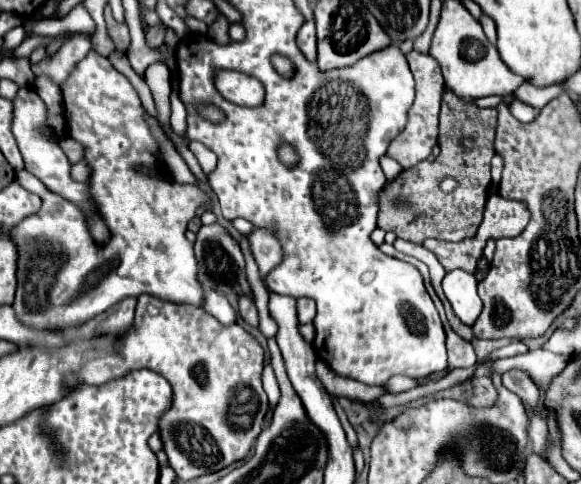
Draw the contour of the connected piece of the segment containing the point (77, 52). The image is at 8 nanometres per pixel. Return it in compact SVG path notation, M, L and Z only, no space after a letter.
M76 35L68 43L64 43L56 53L46 55L38 65L32 65L32 71L34 75L48 75L56 85L62 85L68 79L70 71L78 65L78 61L88 55L90 49L90 41L82 35Z

